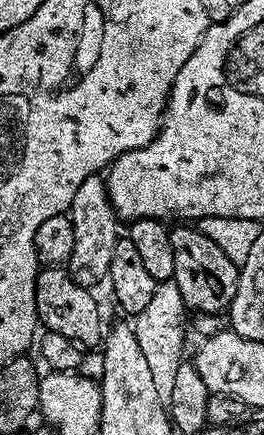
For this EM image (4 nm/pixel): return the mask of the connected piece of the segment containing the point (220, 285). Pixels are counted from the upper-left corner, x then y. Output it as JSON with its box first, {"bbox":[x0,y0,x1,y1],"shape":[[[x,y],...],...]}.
{"bbox":[170,226,240,316],"shape":[[[176,226],[170,231],[170,246],[174,246],[174,274],[171,283],[178,286],[178,294],[182,294],[182,302],[189,313],[201,316],[214,316],[224,314],[231,309],[234,302],[234,294],[238,290],[238,278],[240,269],[237,261],[228,257],[225,245],[221,242],[210,242],[206,234],[200,232],[196,226]]]}

